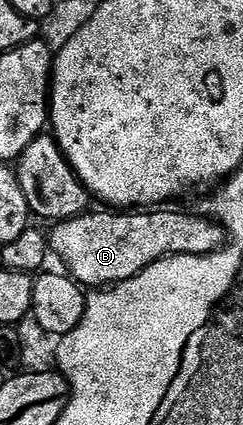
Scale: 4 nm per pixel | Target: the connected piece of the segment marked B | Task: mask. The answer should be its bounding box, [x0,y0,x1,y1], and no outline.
[48,209,226,289]

